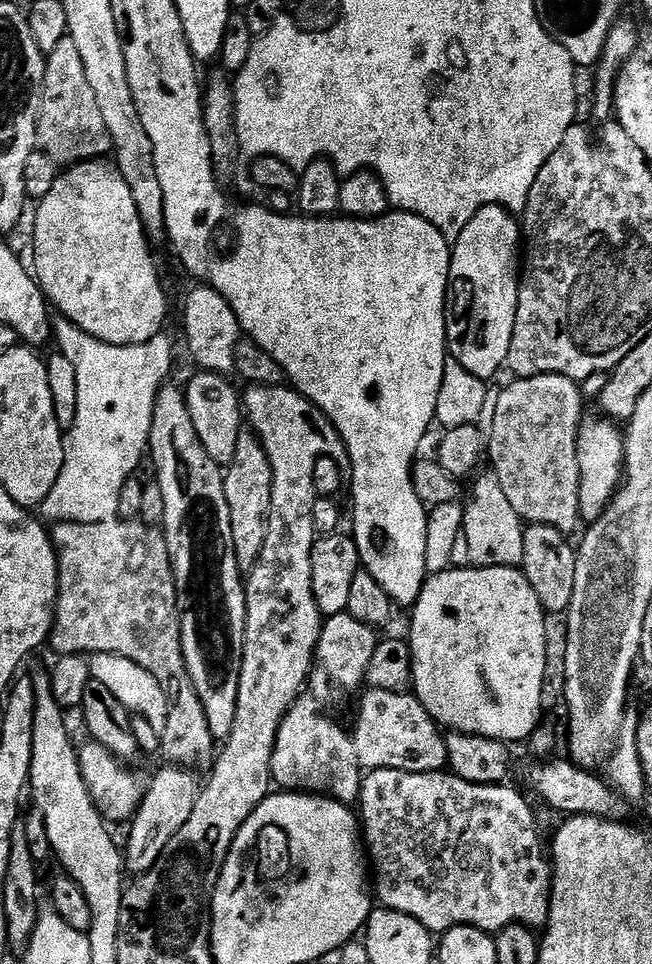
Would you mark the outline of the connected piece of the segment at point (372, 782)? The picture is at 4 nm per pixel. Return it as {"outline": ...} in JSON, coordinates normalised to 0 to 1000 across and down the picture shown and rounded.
{"outline":[[[578,797],[566,800],[557,806],[552,814],[549,831],[549,846],[555,852],[555,871],[561,877],[561,888],[567,900],[577,904],[574,909],[574,929],[587,941],[623,948],[647,961],[653,961],[664,969],[679,969],[706,959],[718,959],[722,963],[738,963],[742,967],[756,969],[768,963],[781,963],[784,959],[802,959],[805,963],[828,965],[839,960],[840,941],[847,935],[847,900],[837,887],[837,876],[828,872],[822,861],[822,853],[816,849],[816,840],[808,832],[781,815],[764,813],[722,813],[689,803],[686,800],[672,801],[618,801],[597,797]]]}

